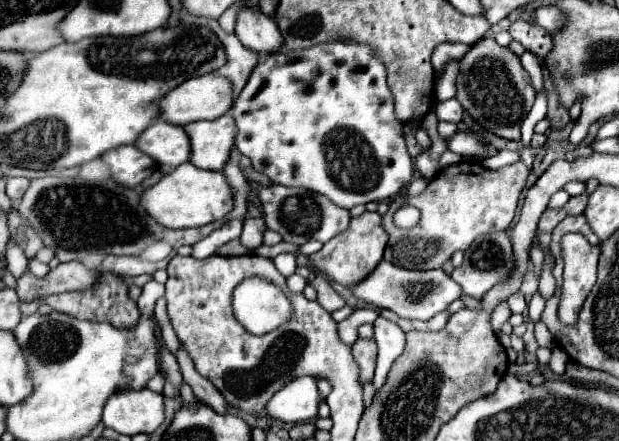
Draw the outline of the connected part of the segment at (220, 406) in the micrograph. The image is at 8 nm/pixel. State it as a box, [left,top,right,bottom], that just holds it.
[177,347,229,415]

